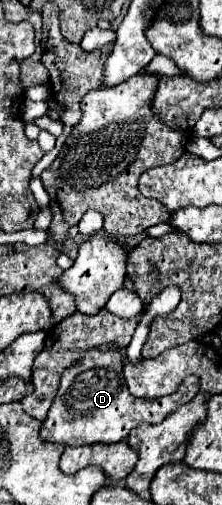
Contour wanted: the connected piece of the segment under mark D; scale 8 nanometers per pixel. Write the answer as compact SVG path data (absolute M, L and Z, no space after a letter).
M89 349L83 361L63 373L59 393L49 409L47 421L41 427L41 437L63 445L91 445L91 443L119 443L127 439L129 431L141 423L159 423L171 411L189 403L199 393L199 379L187 377L179 389L159 399L133 399L123 377L123 361L117 351Z

